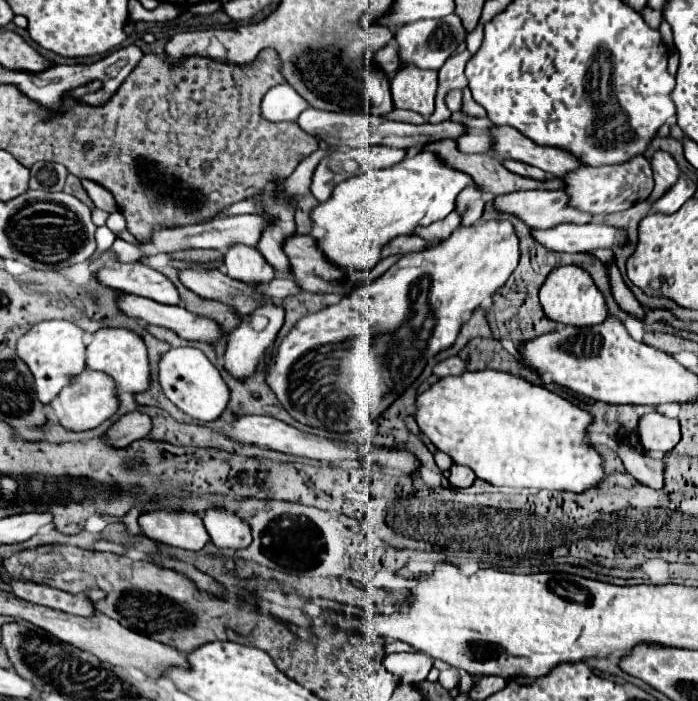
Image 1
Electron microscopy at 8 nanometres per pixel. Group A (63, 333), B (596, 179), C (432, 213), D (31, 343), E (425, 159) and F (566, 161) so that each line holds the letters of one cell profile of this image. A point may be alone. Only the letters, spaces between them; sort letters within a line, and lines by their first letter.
A D
B
C E
F

